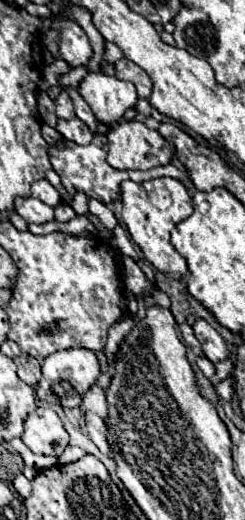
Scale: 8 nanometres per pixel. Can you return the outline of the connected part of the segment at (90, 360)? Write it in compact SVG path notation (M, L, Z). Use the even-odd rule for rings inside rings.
M71 348L71 350L59 350L51 356L45 358L43 366L41 366L41 372L43 372L43 378L39 380L37 388L35 388L35 398L37 402L49 402L49 404L63 404L63 406L69 406L69 408L75 408L81 404L81 396L89 390L89 386L99 378L101 370L99 370L99 362L97 362L97 356L91 352L91 350L85 350L85 348ZM63 382L69 382L71 390L73 392L67 392L63 398L57 396L57 392L53 390L57 384L63 384Z

